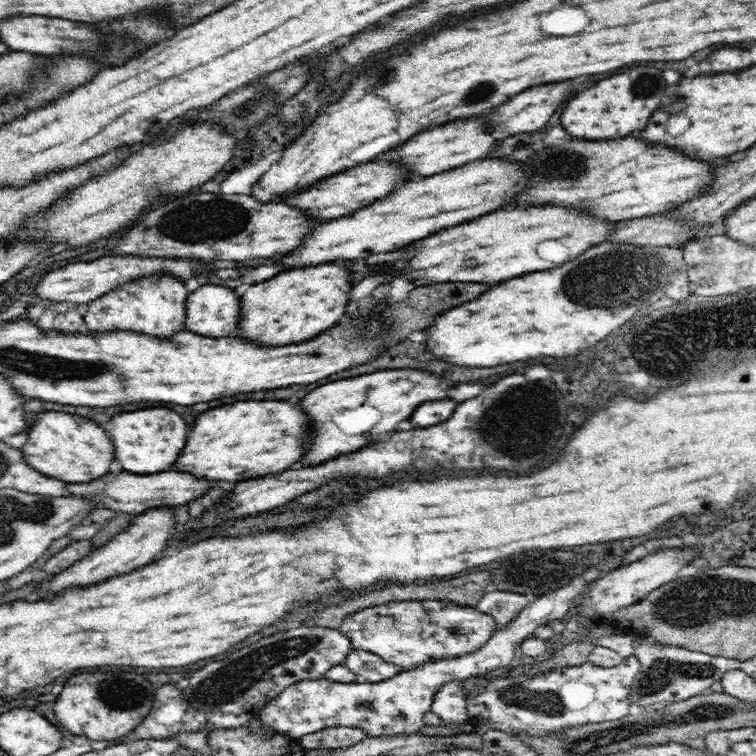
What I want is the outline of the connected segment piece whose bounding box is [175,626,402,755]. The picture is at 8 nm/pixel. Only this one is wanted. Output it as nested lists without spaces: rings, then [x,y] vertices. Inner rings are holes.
[[[300,626],[258,640],[252,646],[230,654],[226,660],[210,662],[194,672],[190,676],[190,686],[182,693],[190,706],[207,716],[206,728],[196,732],[182,731],[175,737],[181,746],[189,748],[192,753],[207,755],[210,752],[207,740],[213,730],[248,727],[250,718],[258,717],[262,709],[278,694],[282,694],[289,684],[321,678],[333,666],[342,664],[356,674],[358,683],[388,680],[402,671],[400,666],[386,662],[377,654],[352,648],[350,639],[338,628]]]

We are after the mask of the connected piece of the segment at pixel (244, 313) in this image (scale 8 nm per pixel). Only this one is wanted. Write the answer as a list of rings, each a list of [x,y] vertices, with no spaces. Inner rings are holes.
[[[336,264],[296,268],[258,282],[240,298],[240,336],[260,346],[286,346],[312,340],[332,328],[346,312],[352,276]]]

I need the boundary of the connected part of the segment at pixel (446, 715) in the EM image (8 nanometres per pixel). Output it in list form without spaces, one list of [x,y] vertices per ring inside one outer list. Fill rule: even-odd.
[[[454,680],[440,686],[440,690],[434,695],[431,711],[438,715],[446,725],[466,722],[467,698],[463,690],[463,682]]]

